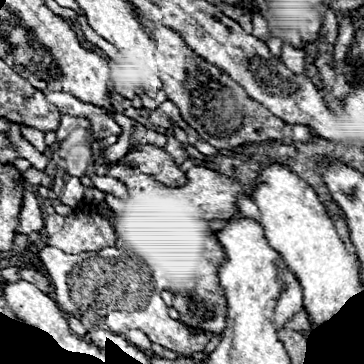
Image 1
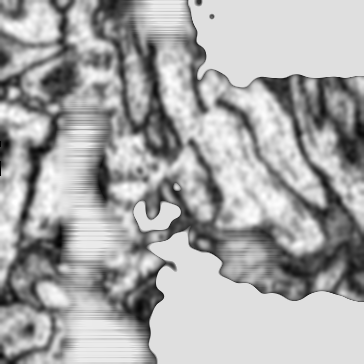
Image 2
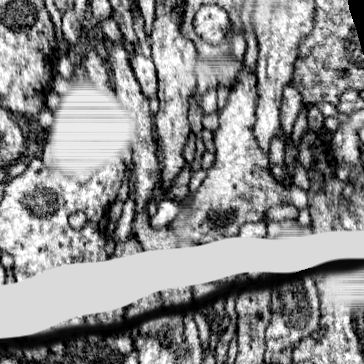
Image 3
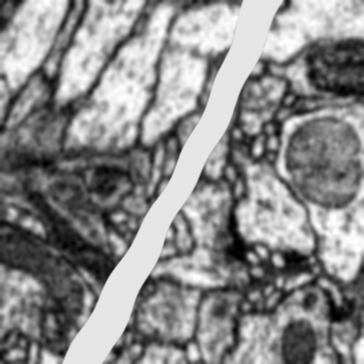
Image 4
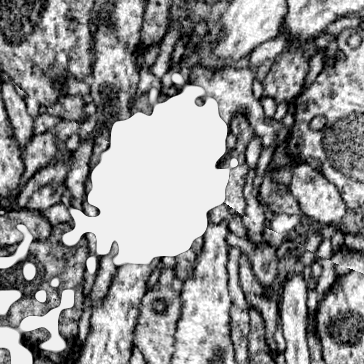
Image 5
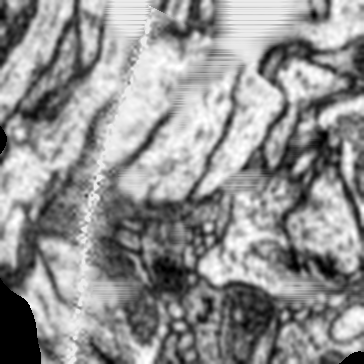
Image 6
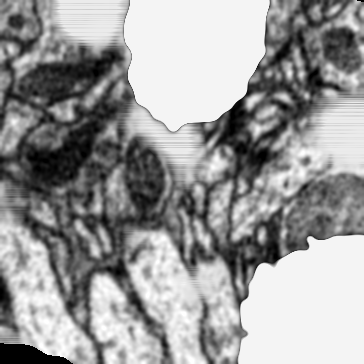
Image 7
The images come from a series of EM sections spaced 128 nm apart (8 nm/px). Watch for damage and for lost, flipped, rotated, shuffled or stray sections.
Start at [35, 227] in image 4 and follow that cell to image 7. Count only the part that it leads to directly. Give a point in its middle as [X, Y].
[64, 110]

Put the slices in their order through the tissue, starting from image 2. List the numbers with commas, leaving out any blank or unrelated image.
2, 6, 4, 7, 1, 5, 3

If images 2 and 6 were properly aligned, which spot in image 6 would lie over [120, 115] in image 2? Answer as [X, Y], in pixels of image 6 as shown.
[298, 142]

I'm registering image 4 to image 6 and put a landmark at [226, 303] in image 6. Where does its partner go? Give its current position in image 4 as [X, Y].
[190, 302]

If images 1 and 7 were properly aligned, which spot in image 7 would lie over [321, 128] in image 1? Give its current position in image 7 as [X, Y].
[84, 283]

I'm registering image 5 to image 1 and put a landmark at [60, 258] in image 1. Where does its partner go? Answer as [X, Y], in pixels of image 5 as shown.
[350, 204]

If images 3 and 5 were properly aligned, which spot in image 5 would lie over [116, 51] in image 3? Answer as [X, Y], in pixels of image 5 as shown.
[265, 291]

